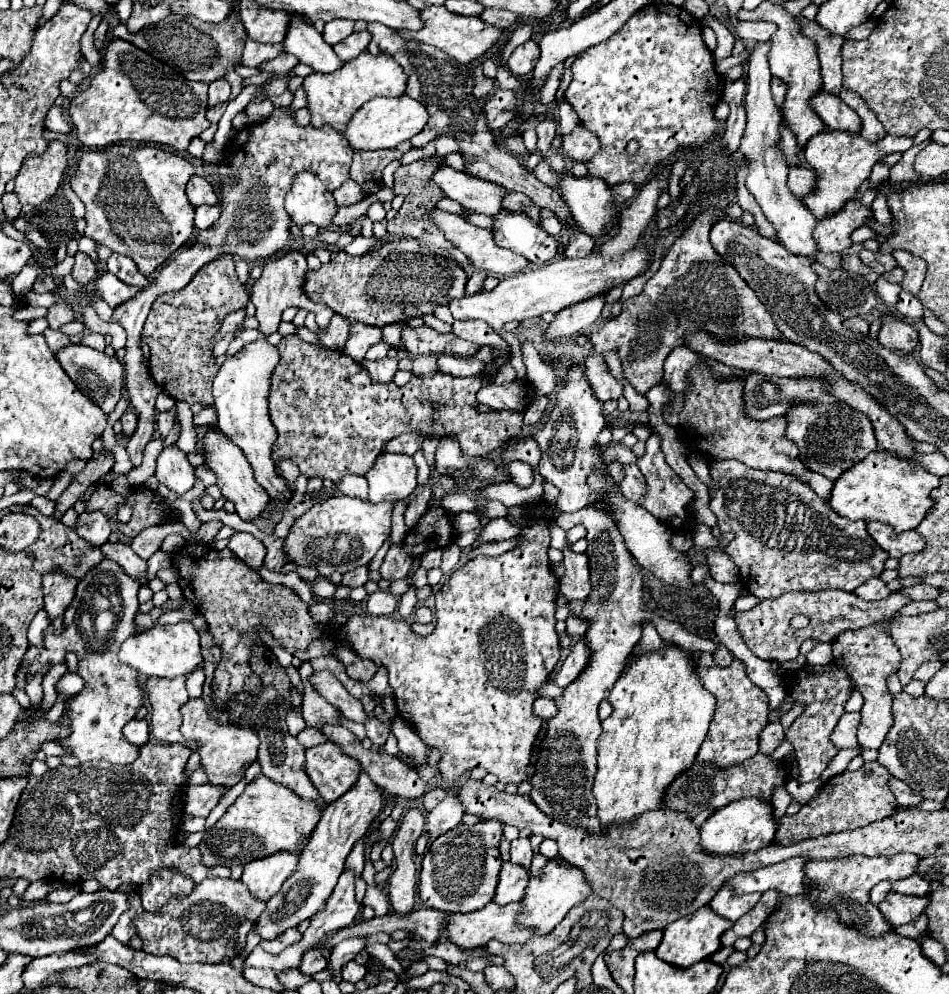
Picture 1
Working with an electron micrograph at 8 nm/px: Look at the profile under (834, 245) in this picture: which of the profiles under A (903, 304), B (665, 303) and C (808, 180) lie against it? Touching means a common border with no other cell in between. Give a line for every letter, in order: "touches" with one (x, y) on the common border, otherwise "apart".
A: apart
B: apart
C: apart

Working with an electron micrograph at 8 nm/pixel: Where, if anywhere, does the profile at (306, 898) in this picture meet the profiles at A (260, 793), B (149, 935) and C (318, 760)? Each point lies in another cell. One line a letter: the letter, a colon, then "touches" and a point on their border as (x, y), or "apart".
A: touches (313, 828)
B: touches (261, 914)
C: touches (347, 790)

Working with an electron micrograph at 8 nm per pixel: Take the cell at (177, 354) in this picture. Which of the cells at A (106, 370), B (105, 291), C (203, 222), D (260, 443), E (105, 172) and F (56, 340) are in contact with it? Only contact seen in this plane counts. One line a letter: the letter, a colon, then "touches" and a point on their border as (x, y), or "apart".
A: apart
B: apart
C: apart
D: touches (212, 386)
E: apart
F: apart

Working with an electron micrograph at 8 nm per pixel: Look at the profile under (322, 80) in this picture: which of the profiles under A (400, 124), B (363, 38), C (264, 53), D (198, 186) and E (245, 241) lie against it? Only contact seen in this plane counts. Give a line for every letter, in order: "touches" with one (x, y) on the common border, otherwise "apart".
A: touches (368, 101)
B: touches (356, 55)
C: apart
D: apart
E: touches (329, 125)

